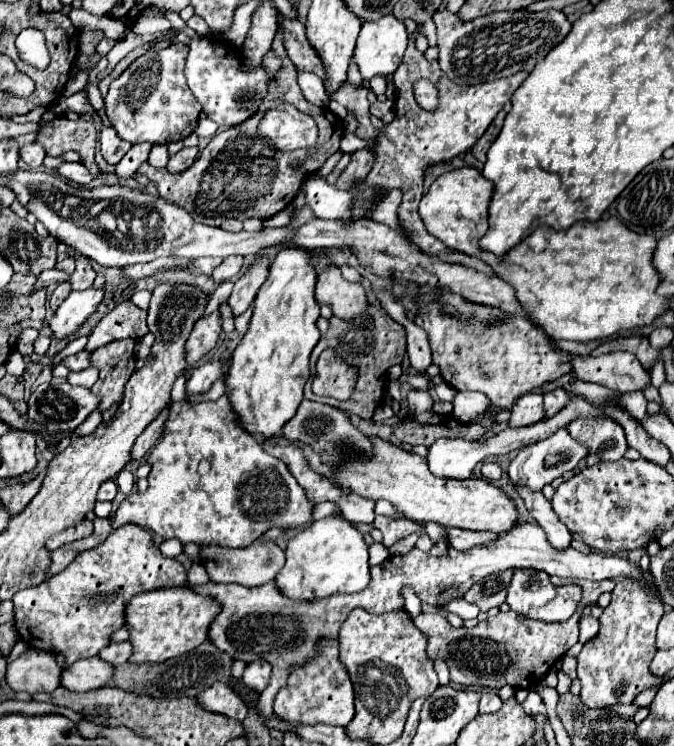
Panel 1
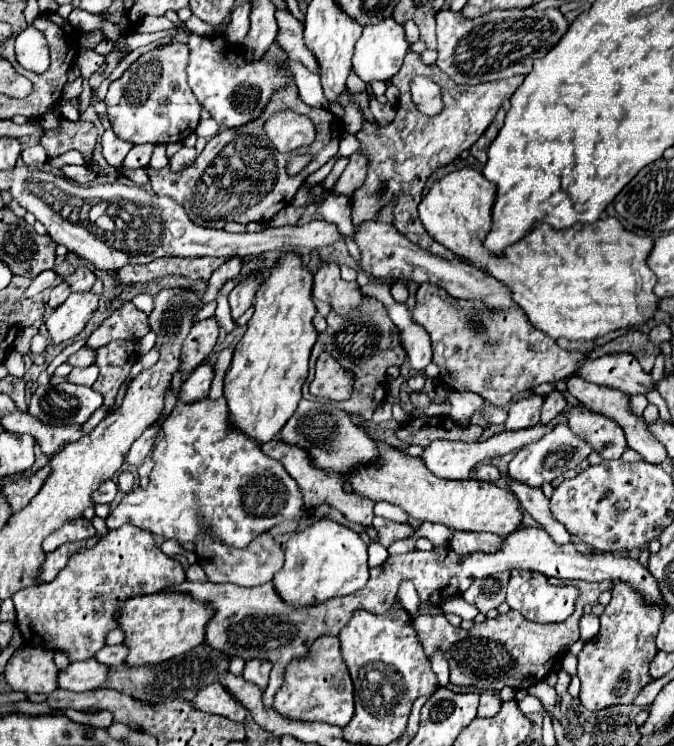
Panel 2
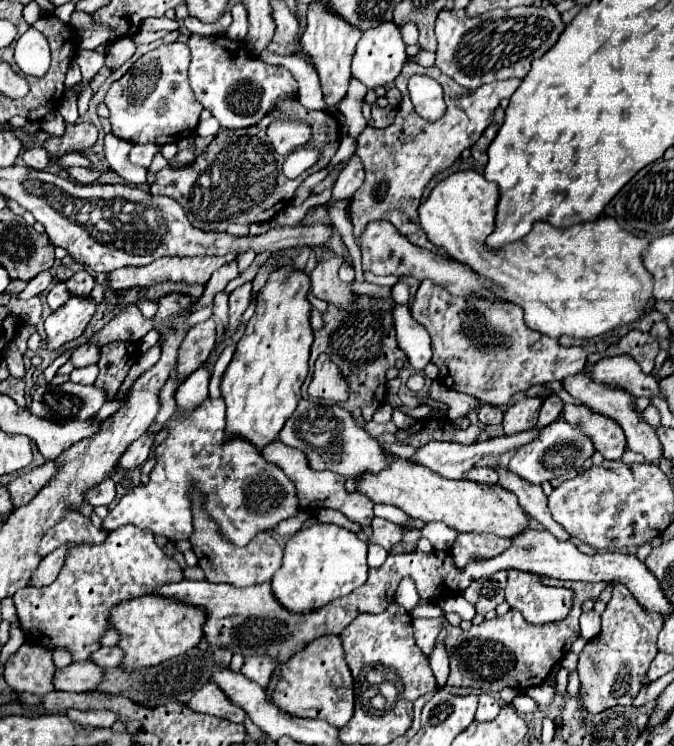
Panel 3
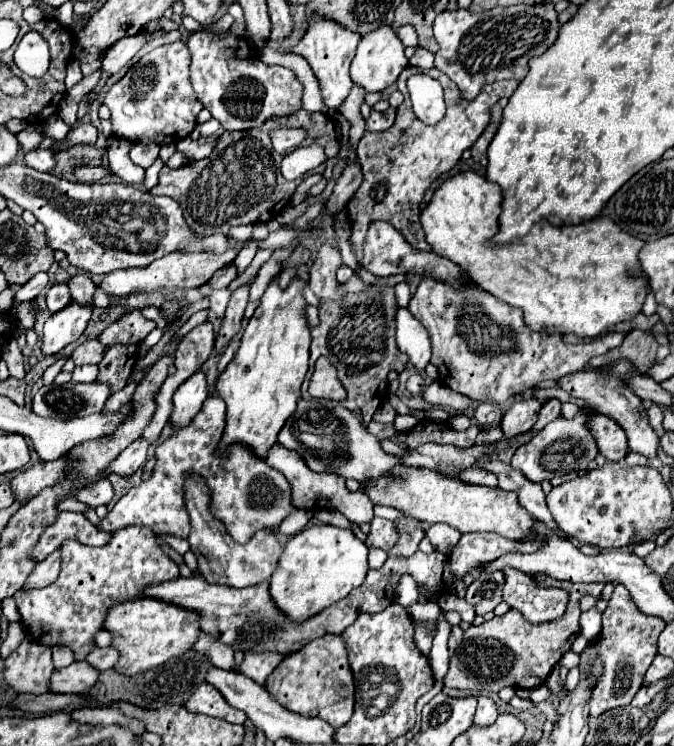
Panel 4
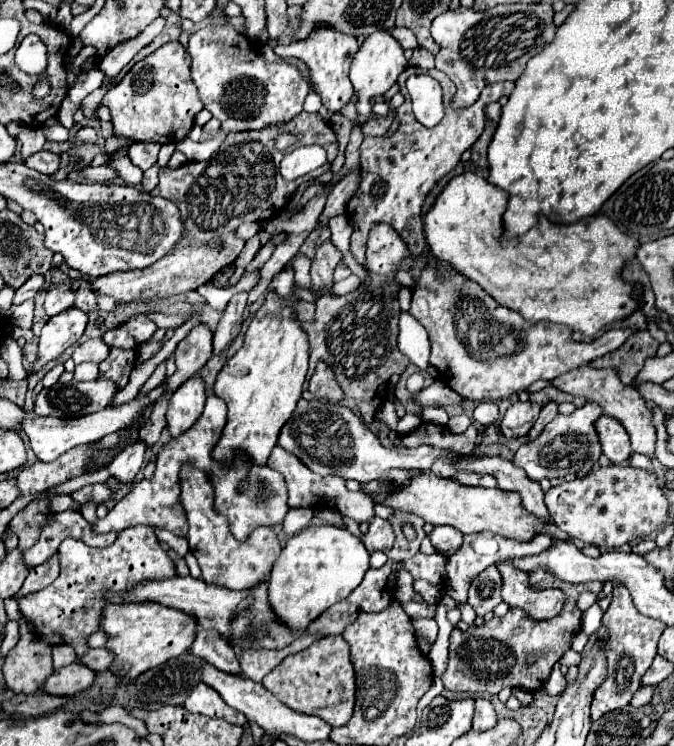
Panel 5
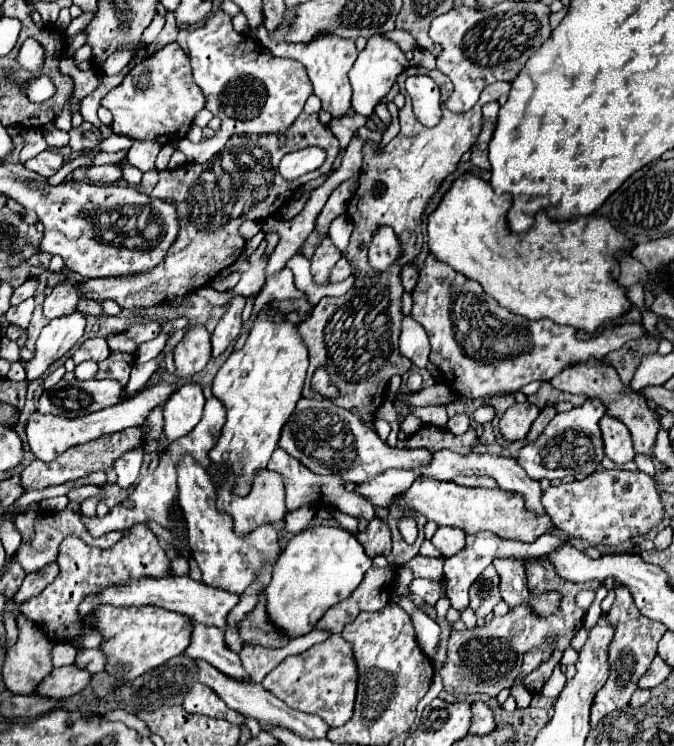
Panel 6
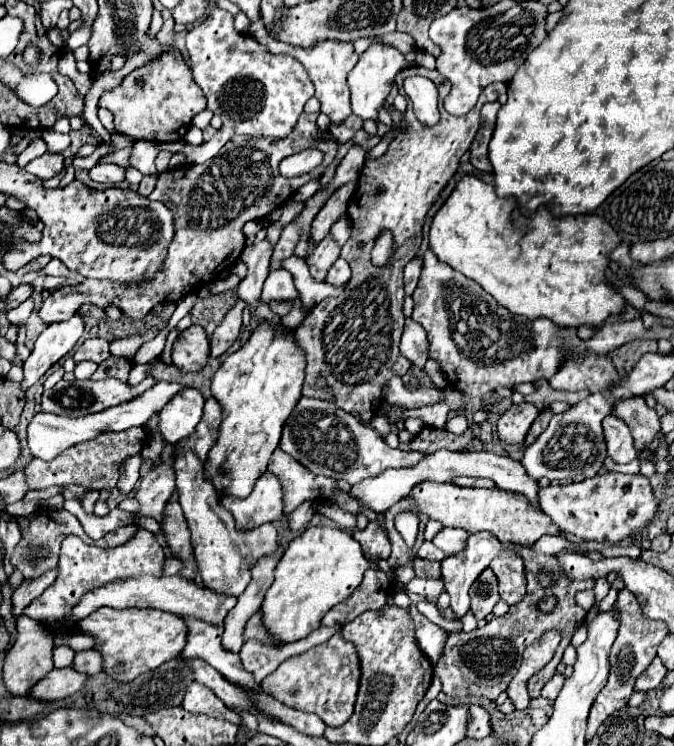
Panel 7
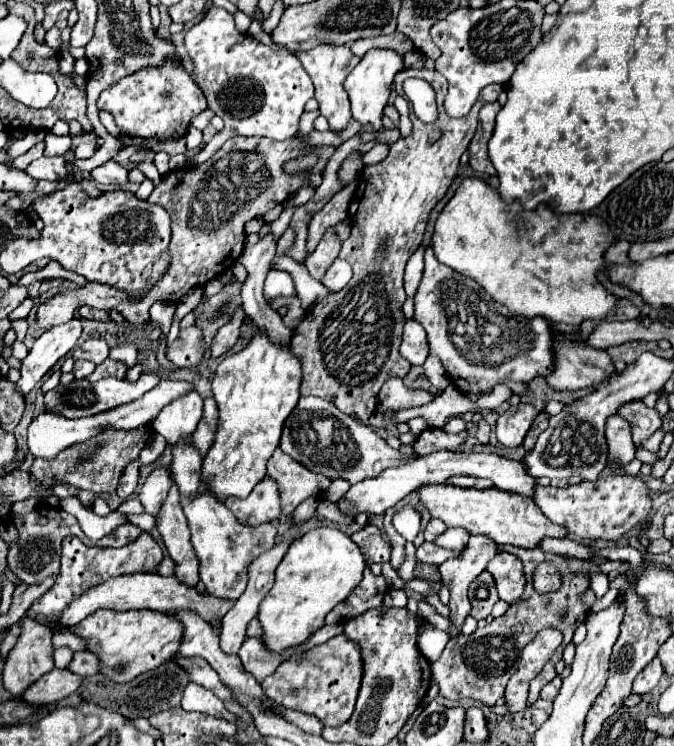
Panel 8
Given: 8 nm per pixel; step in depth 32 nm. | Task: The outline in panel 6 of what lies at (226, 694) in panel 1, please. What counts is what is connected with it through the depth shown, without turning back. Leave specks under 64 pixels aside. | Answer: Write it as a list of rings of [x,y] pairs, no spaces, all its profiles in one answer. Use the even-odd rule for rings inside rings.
[[[194,684],[186,698],[184,698],[184,710],[192,712],[192,714],[204,714],[210,718],[222,718],[228,720],[232,724],[242,726],[244,724],[244,716],[238,714],[236,710],[230,710],[216,694],[214,690],[210,690],[204,684]]]

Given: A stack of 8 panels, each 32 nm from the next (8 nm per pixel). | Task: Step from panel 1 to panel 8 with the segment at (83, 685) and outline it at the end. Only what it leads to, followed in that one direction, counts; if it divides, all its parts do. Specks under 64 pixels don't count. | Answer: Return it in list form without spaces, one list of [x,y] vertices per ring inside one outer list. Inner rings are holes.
[[[54,668],[52,672],[38,678],[38,682],[34,682],[34,686],[30,686],[30,690],[26,690],[26,694],[20,694],[18,698],[22,698],[30,706],[46,706],[74,694],[80,682],[82,676],[76,676],[70,670]]]

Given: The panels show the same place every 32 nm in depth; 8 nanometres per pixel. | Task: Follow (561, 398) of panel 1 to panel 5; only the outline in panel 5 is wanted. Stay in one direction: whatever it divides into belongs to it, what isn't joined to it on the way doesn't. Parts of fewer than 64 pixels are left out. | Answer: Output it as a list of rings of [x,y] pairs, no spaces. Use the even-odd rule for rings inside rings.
[[[550,402],[550,404],[546,404],[544,408],[542,408],[542,412],[540,412],[540,416],[538,416],[538,420],[534,422],[534,426],[532,426],[532,430],[530,430],[530,434],[528,434],[528,440],[534,440],[542,430],[544,430],[544,426],[554,418],[558,414],[558,404],[554,404],[554,402]]]

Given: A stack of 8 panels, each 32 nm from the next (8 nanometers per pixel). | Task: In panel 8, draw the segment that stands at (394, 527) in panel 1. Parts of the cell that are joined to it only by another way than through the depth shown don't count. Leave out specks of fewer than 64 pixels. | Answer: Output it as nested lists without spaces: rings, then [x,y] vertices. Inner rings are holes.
[[[368,524],[362,530],[358,530],[356,534],[352,534],[352,540],[360,546],[366,566],[384,564],[390,560],[390,546],[382,540],[380,530],[374,524]]]

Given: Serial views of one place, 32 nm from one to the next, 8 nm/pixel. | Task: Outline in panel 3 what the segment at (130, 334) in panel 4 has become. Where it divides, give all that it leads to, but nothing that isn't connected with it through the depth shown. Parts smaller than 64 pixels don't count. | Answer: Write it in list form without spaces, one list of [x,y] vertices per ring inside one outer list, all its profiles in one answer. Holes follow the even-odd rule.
[[[132,304],[120,310],[120,314],[110,320],[98,334],[92,336],[92,340],[100,346],[106,346],[110,342],[140,342],[154,324],[142,316],[142,312]]]

